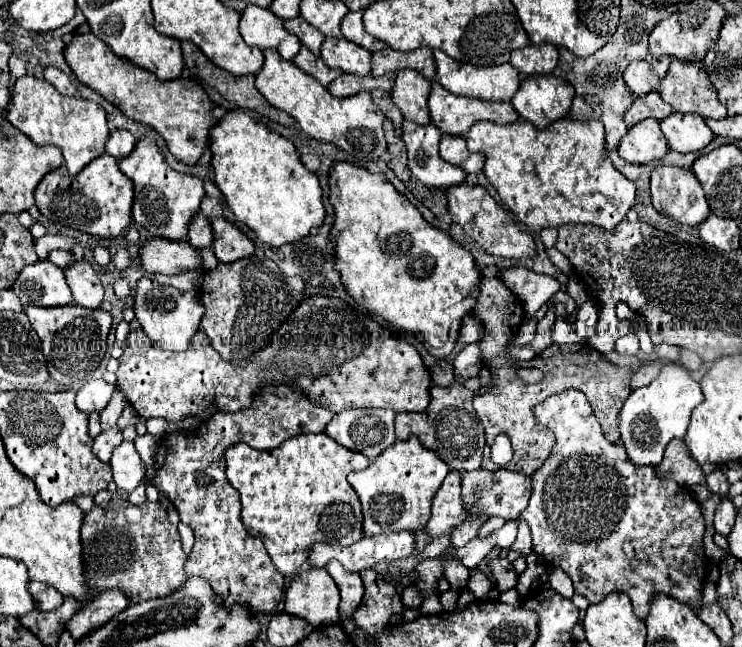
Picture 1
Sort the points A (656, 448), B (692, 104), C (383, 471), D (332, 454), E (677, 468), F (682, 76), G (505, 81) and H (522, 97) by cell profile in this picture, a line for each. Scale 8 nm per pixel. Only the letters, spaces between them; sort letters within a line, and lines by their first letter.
A
B F
C
D
E
G
H

